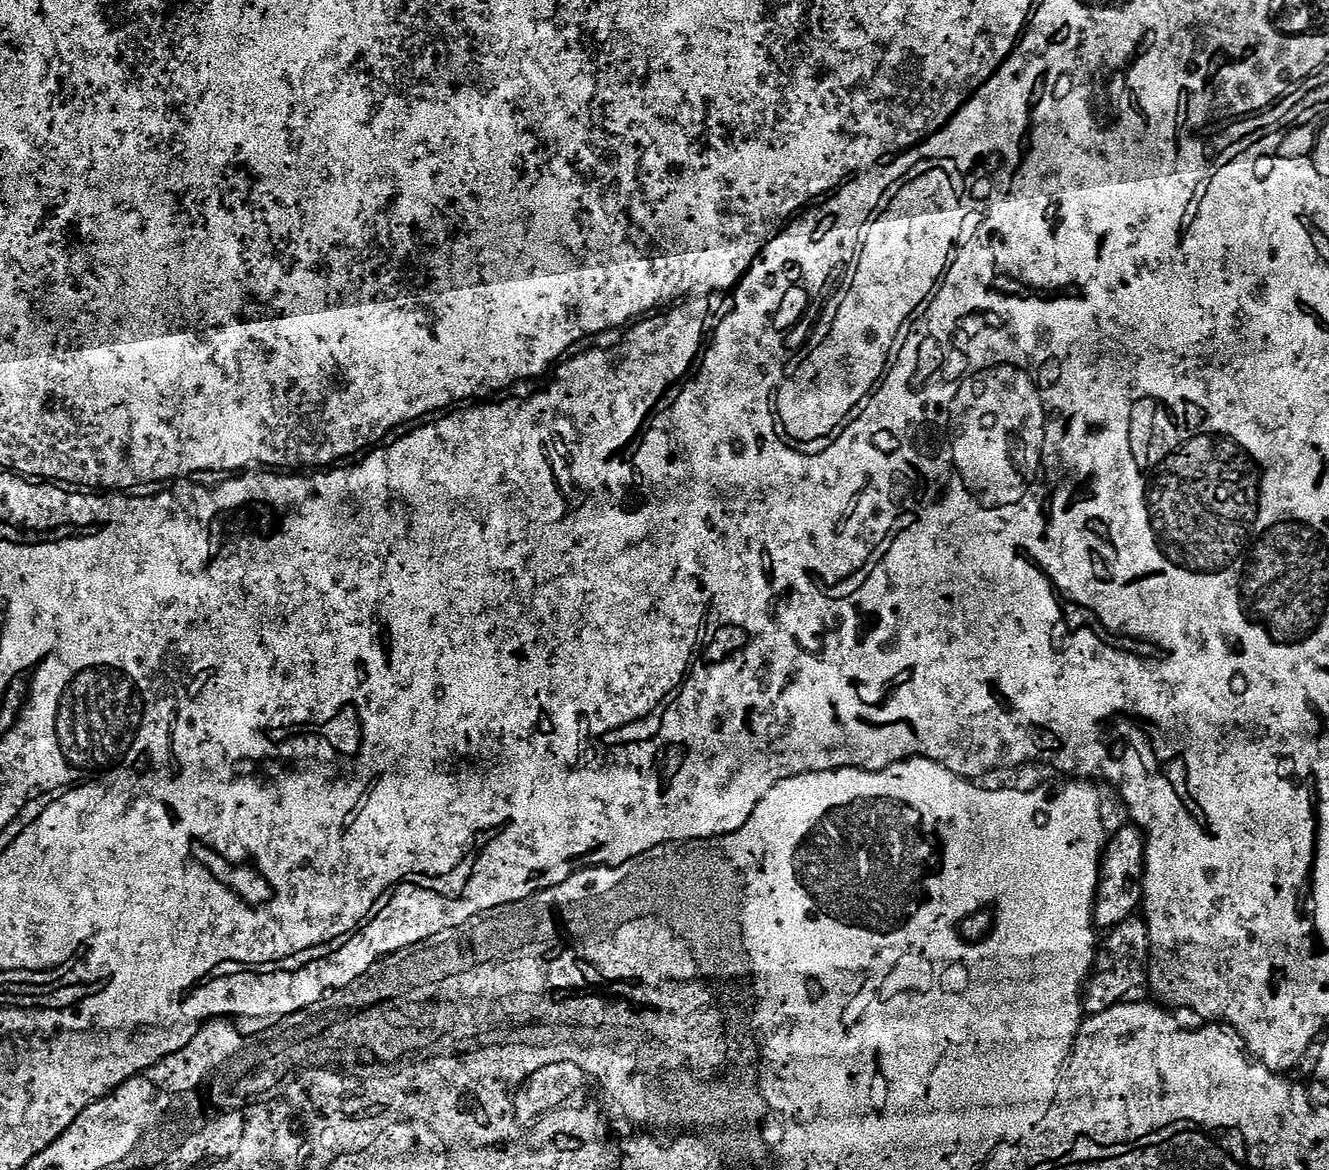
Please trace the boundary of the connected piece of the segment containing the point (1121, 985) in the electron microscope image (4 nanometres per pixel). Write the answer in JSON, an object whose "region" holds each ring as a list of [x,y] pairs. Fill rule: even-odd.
{"region":[[[1139,915],[1131,916],[1116,928],[1111,929],[1097,947],[1096,960],[1092,963],[1092,973],[1084,984],[1080,1007],[1085,1017],[1097,1016],[1114,1006],[1125,1003],[1131,992],[1148,984],[1148,966],[1152,958],[1152,943],[1148,933],[1148,923]]]}

